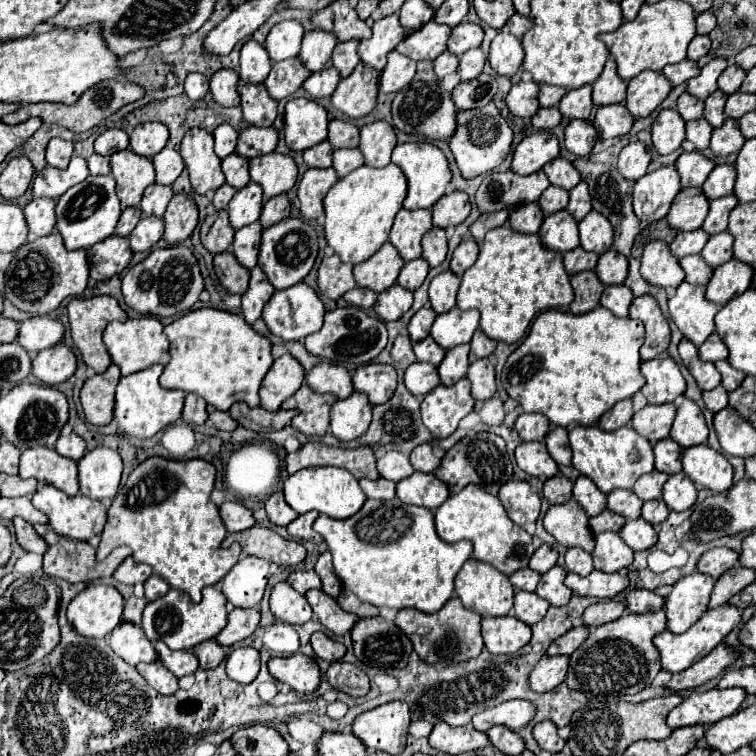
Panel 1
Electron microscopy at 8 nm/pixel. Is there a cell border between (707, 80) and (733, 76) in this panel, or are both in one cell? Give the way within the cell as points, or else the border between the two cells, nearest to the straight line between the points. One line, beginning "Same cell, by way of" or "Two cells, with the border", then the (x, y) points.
Two cells, with the border (718, 89), (717, 80), (719, 79), (719, 76), (723, 73), (723, 70), (725, 70), (725, 68), (728, 68), (729, 62)

